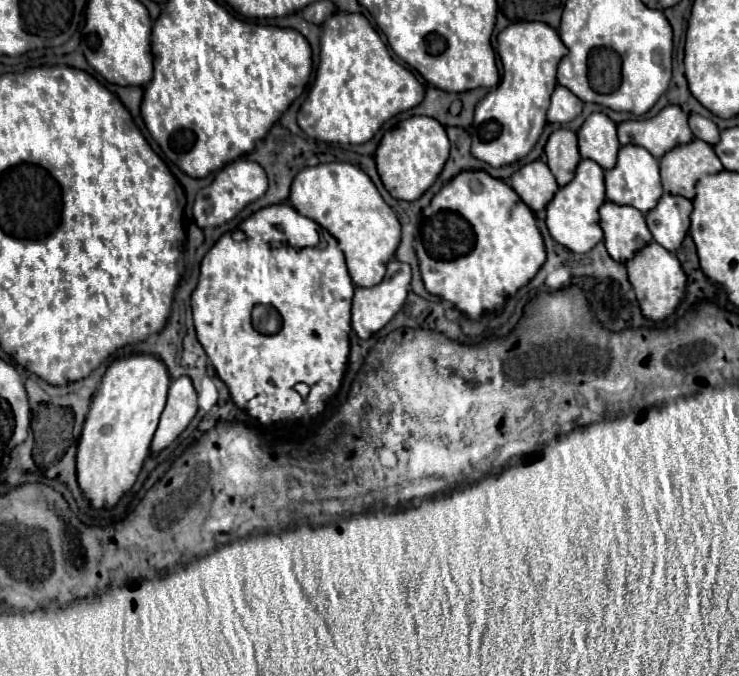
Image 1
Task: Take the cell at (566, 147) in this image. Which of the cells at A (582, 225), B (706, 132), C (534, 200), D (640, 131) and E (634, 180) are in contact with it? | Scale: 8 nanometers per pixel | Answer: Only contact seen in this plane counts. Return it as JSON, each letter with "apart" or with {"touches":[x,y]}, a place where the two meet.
{"A":{"touches":[573,175]},"B":"apart","C":{"touches":[551,171]},"D":"apart","E":"apart"}

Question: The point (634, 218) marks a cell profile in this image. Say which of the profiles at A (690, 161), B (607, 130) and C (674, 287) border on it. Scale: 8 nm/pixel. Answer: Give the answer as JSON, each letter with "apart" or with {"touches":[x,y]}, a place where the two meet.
{"A":"apart","B":"apart","C":{"touches":[638,250]}}

